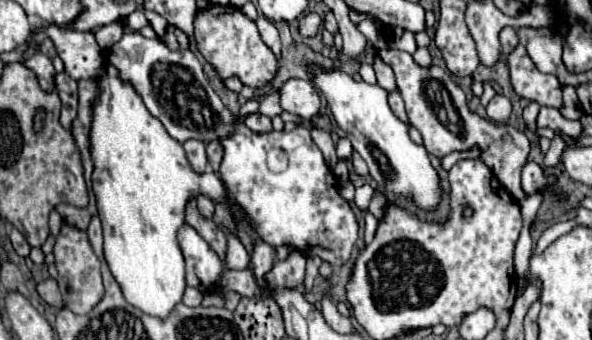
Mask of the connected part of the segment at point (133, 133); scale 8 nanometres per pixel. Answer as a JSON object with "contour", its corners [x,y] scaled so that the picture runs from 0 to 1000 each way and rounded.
{"contour":[[[176,188],[162,224],[162,247],[166,247],[166,282],[155,300],[152,453],[159,471],[155,559],[162,576],[166,635],[172,647],[172,676],[176,676],[176,759],[196,829],[206,841],[209,876],[226,906],[264,935],[280,935],[294,912],[294,900],[307,882],[314,847],[311,753],[301,724],[297,688],[311,659],[311,618],[318,588],[338,571],[351,576],[358,594],[382,600],[389,629],[402,653],[419,653],[419,659],[426,653],[419,647],[405,600],[389,606],[389,571],[378,535],[361,506],[334,512],[324,500],[307,441],[307,424],[287,406],[274,359],[247,324],[236,276],[226,265],[220,241],[209,241],[203,229],[199,200],[193,200],[189,188]]]}

